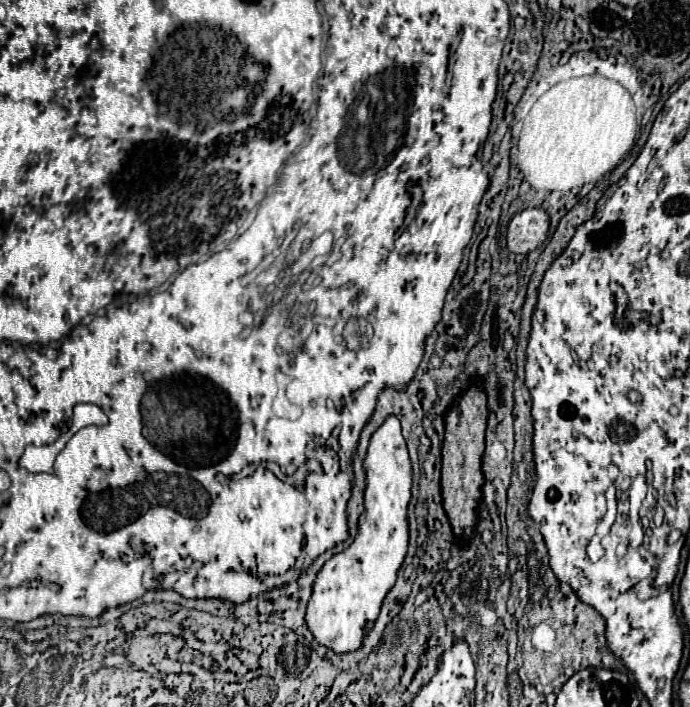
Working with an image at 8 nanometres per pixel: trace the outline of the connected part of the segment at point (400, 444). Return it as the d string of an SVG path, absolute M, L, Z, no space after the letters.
M389 415L385 423L371 435L363 469L365 513L359 517L357 535L345 551L335 553L319 569L305 613L307 627L315 641L333 649L335 653L349 653L361 645L365 625L377 619L381 601L395 585L397 571L407 553L407 503L411 499L413 479L407 445L395 415Z

